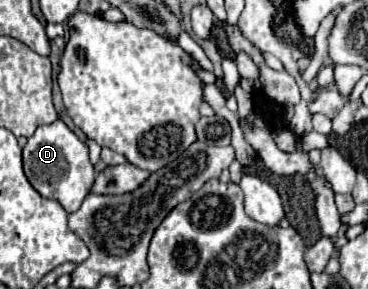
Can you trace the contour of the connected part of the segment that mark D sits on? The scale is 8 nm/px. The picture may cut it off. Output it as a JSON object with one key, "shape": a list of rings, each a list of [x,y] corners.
{"shape":[[[61,121],[41,125],[23,147],[23,169],[33,185],[33,189],[47,199],[55,199],[63,205],[67,213],[73,213],[81,207],[85,195],[91,191],[95,181],[95,171],[89,161],[87,145]]]}

